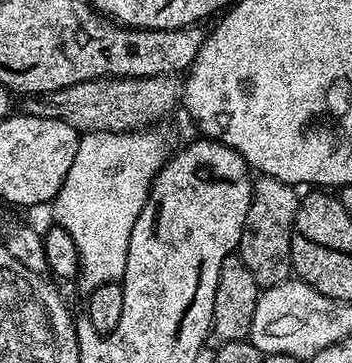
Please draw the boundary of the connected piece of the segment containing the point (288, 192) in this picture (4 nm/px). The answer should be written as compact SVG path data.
M259 176L254 179L249 212L237 253L249 272L253 272L261 288L276 286L292 277L291 229L301 201L300 195L295 195L295 190L292 183L276 178Z

